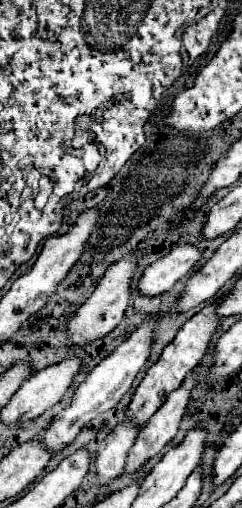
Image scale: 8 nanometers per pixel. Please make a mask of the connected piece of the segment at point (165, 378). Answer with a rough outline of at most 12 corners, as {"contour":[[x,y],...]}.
{"contour":[[205,306],[165,346],[129,412],[143,424],[201,362],[223,318]]}

